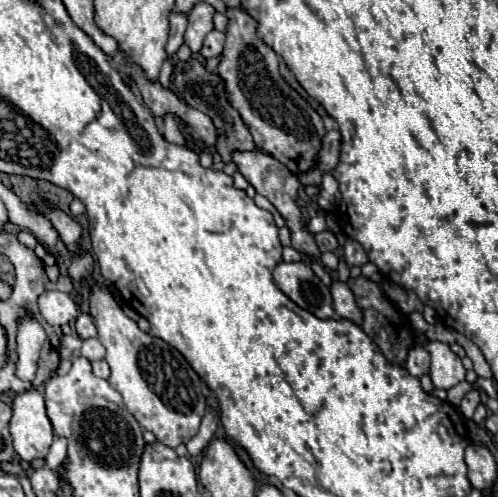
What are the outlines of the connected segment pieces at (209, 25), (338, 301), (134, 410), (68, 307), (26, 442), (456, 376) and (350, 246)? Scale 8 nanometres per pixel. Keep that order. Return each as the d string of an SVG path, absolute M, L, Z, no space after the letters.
M197 3L189 13L189 25L185 31L185 45L191 49L191 53L199 53L205 35L214 28L219 31L226 31L228 19L224 13L216 12L207 3Z
M335 281L331 285L331 295L333 295L335 317L349 319L355 325L361 325L361 309L357 309L357 303L355 303L355 297L353 297L351 289L345 283Z
M91 287L91 309L99 331L99 341L107 349L105 361L111 367L109 383L123 395L127 411L139 421L139 425L151 431L157 441L175 449L181 443L189 443L199 429L205 413L205 397L201 393L201 377L193 371L187 359L163 339L143 333L135 321L131 321L113 295L105 287Z
M45 291L39 297L39 311L49 325L67 325L79 315L75 301L63 291Z
M31 389L15 397L9 431L21 459L35 461L47 457L53 443L53 425L45 411L43 393Z
M429 341L425 349L431 353L431 381L437 389L451 389L457 383L465 381L465 367L461 359L449 349L447 343Z
M349 239L345 243L345 255L343 255L343 259L345 259L347 267L361 267L361 265L369 263L369 259L365 257L363 247L357 241L353 241L353 239Z

